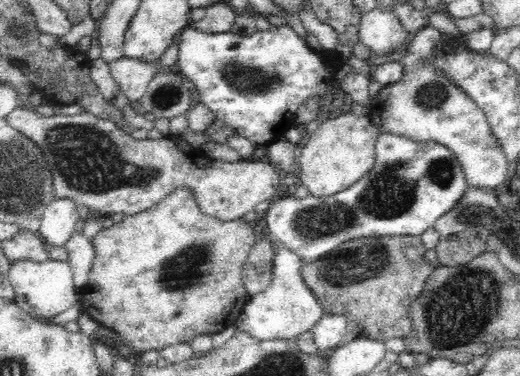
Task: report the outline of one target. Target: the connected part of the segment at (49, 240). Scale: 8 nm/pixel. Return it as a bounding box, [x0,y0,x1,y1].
[37,198,79,247]

